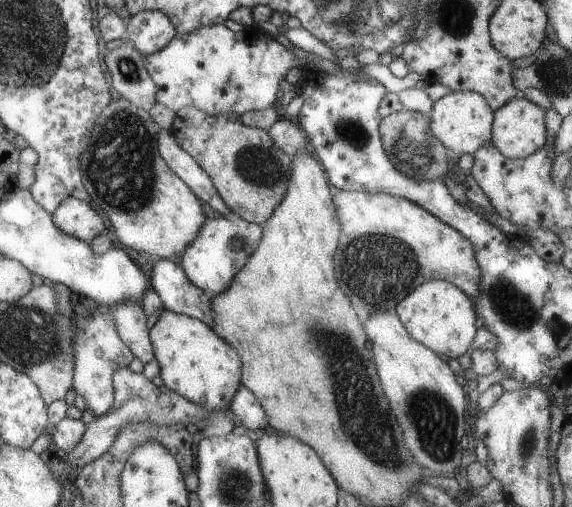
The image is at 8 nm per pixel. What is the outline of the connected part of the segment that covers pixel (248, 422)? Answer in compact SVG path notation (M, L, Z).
M239 385L239 389L235 391L229 410L241 421L241 425L249 431L261 428L268 429L268 420L261 405L243 385Z

